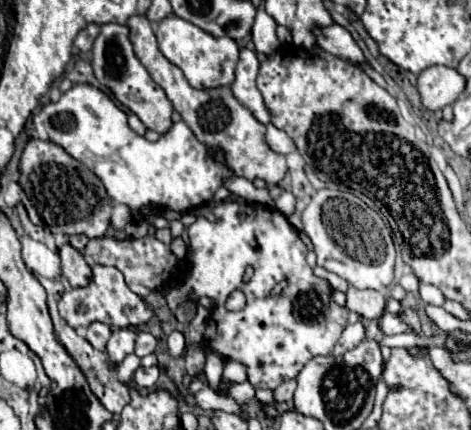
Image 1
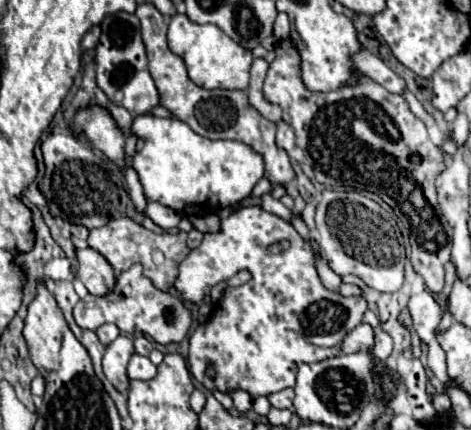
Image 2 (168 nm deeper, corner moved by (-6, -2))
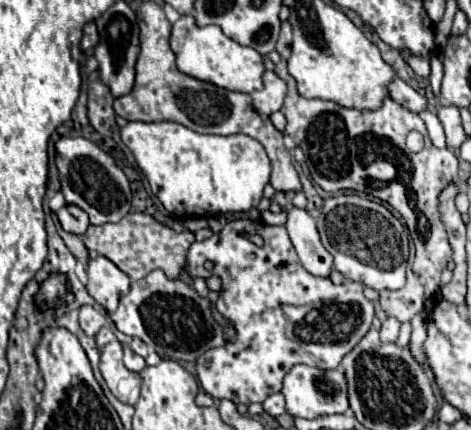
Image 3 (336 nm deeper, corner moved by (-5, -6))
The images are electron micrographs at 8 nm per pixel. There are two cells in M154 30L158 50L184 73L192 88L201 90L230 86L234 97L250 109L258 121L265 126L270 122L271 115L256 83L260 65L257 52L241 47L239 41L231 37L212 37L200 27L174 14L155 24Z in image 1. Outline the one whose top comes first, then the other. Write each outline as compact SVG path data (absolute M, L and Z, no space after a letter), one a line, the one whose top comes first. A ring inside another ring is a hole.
M174 14L155 24L154 30L158 50L184 73L184 77L192 88L201 90L231 86L241 50L239 41L227 36L212 37L200 27Z
M241 47L239 61L235 68L235 78L230 89L234 97L247 109L250 109L258 121L266 126L271 120L271 115L257 87L256 81L260 62L256 55L257 52Z

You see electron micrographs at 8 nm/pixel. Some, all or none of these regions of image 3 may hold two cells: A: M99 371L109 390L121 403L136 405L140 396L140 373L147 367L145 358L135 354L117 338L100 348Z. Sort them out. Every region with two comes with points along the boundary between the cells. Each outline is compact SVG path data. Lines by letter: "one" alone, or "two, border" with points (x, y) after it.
A: two, border (124, 345), (122, 362), (132, 372), (139, 374)

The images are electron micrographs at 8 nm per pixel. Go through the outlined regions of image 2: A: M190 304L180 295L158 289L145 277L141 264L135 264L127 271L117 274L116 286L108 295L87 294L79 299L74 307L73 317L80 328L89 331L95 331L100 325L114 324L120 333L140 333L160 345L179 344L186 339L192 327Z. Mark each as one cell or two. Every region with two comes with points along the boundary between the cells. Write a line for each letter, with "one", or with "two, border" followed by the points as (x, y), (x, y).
A: one

